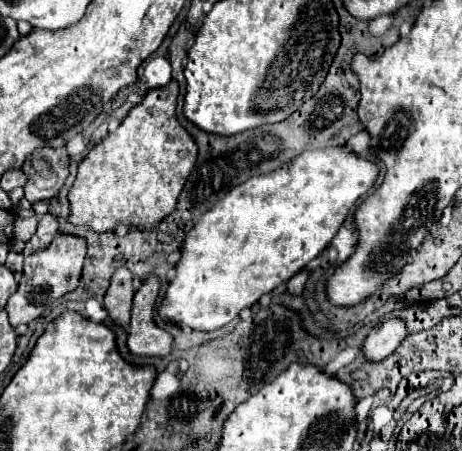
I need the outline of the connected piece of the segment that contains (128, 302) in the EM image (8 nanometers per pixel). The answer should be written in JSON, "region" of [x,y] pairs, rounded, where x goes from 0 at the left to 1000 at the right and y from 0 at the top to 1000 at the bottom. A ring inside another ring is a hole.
{"region":[[[255,594],[225,656],[225,683],[234,687],[238,710],[260,727],[273,727],[281,714],[281,683],[286,683],[286,661],[290,661],[286,621],[290,616],[277,594]]]}

